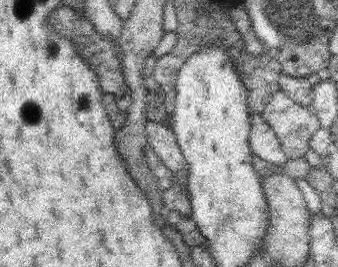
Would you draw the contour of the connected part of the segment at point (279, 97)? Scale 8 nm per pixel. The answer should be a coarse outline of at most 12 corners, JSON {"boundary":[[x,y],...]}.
{"boundary":[[279,89],[261,117],[275,131],[287,161],[303,159],[319,131],[311,107]]}

